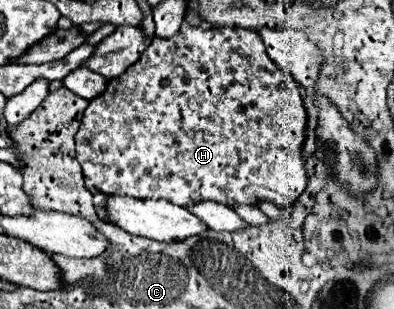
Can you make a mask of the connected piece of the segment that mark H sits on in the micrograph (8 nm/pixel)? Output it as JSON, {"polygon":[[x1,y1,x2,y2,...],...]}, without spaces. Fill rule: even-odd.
{"polygon":[[182,25,182,29,170,37,170,39,160,39,154,37,148,49,142,53,142,57,130,65,120,77,110,79,106,91,98,97,94,97,84,111,82,125,76,133,76,157,84,169,84,175,94,183,94,187,100,193,116,193,116,195,130,195,138,199,168,199,180,207,186,207,190,203,198,201,218,201,224,205,232,203,244,203,244,205,256,205,262,199,272,201,276,207,286,209,290,207,298,195,306,187,306,169,302,161,302,143,306,139,306,109,302,103,302,91,298,83,272,59,268,59,264,43,260,35,252,29,236,29,236,27,190,27]]}

